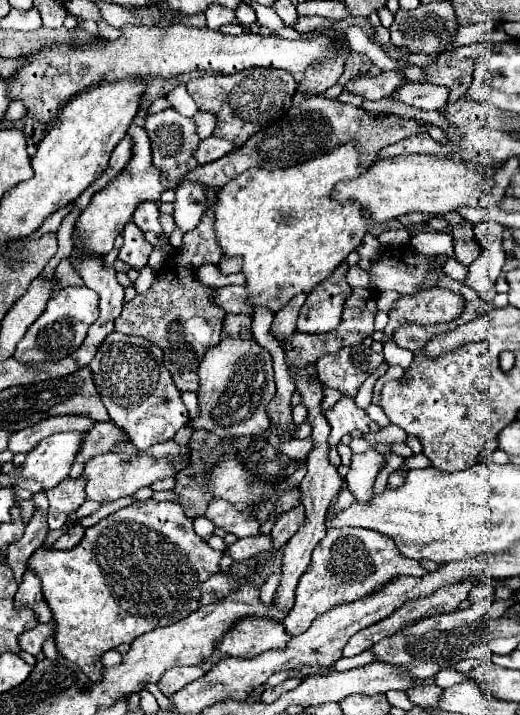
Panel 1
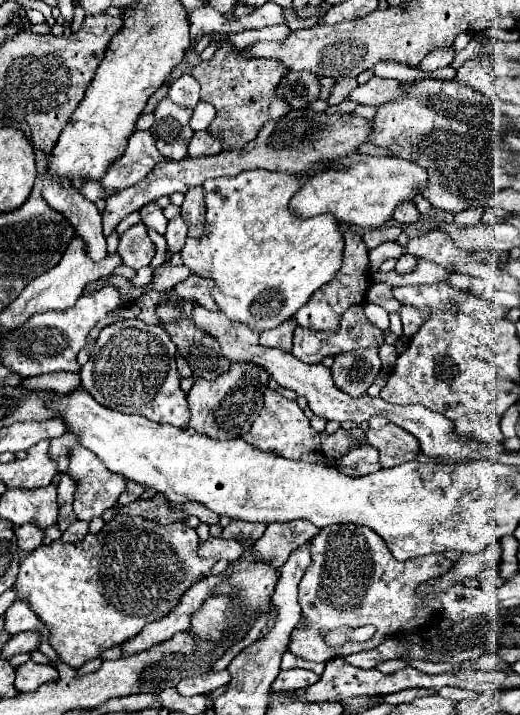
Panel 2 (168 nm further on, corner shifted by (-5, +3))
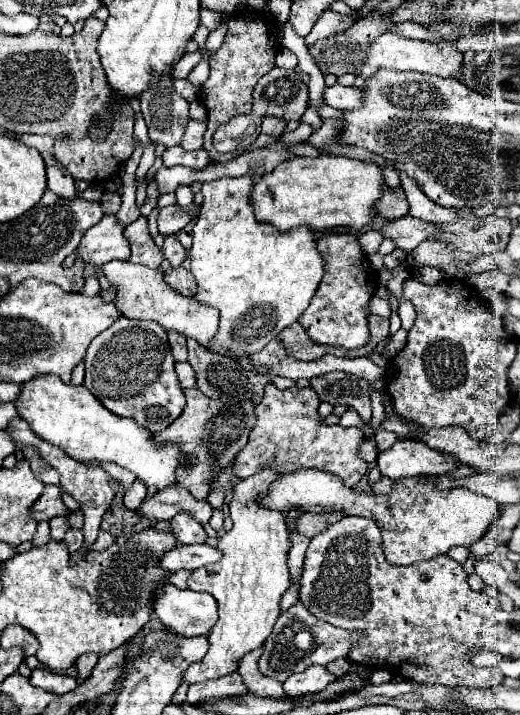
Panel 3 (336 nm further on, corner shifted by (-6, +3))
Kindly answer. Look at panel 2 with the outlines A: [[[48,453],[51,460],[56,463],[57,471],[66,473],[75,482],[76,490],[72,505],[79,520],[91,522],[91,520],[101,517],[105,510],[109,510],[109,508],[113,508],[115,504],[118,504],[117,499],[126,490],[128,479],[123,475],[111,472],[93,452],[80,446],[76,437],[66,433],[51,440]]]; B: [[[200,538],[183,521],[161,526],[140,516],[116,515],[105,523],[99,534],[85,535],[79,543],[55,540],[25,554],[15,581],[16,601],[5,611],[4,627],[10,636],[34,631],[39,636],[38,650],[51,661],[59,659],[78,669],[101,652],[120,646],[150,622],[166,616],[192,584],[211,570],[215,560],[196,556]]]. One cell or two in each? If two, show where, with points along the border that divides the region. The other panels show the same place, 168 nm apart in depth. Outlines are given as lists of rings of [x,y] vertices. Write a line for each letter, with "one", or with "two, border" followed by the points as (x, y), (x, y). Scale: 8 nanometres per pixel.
A: two, border (78, 445), (75, 444), (69, 450), (66, 472)
B: two, border (16, 600), (25, 601), (30, 610), (47, 629), (47, 642), (58, 658)

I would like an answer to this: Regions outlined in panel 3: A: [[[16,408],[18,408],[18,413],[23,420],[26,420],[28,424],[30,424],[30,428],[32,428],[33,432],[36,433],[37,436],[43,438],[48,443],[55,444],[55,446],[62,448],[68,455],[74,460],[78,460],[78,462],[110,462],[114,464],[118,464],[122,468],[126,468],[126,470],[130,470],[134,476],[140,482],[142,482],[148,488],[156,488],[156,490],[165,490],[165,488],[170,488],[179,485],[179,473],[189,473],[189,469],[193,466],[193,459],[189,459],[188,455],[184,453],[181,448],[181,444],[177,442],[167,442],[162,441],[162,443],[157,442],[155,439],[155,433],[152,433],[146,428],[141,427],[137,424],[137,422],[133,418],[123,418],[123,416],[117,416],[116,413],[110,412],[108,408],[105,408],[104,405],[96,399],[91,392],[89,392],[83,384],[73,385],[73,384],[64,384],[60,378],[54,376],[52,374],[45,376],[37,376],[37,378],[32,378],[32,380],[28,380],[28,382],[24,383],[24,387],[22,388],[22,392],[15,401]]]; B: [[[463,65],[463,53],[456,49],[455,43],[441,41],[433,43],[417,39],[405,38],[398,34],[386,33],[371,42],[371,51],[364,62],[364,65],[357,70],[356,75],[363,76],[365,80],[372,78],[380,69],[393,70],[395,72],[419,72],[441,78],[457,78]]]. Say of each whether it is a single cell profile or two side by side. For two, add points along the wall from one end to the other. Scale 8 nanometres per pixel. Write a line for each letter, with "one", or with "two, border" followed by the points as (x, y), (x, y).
A: one
B: one

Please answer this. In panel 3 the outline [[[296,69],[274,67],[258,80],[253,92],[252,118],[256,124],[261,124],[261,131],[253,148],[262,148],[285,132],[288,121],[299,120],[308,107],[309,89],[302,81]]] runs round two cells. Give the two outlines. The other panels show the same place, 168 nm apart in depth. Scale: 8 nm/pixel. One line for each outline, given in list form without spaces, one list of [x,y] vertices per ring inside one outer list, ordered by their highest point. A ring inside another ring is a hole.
[[[274,67],[258,80],[253,92],[252,118],[261,124],[263,116],[299,120],[308,107],[309,89],[296,69]]]
[[[263,116],[261,119],[261,131],[254,143],[253,148],[262,148],[266,144],[270,144],[273,140],[279,139],[279,137],[285,132],[288,121],[281,119],[279,116]]]

